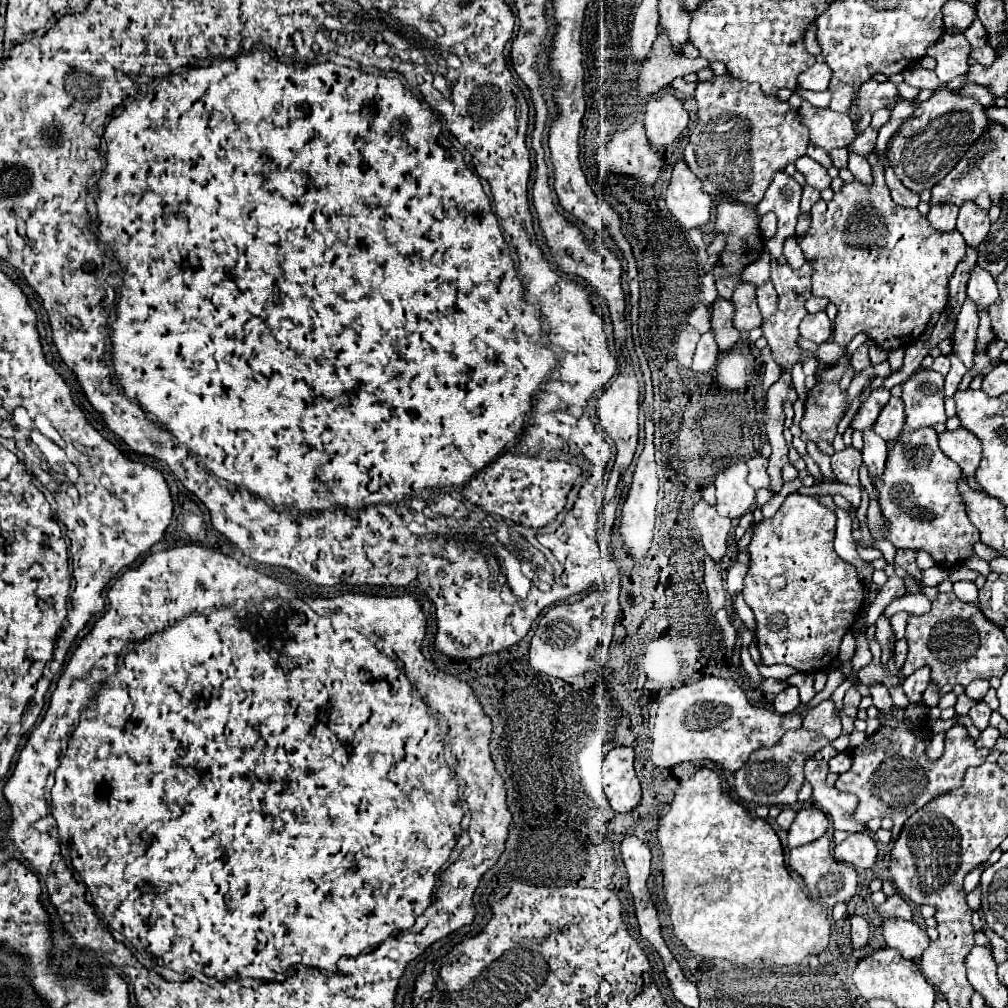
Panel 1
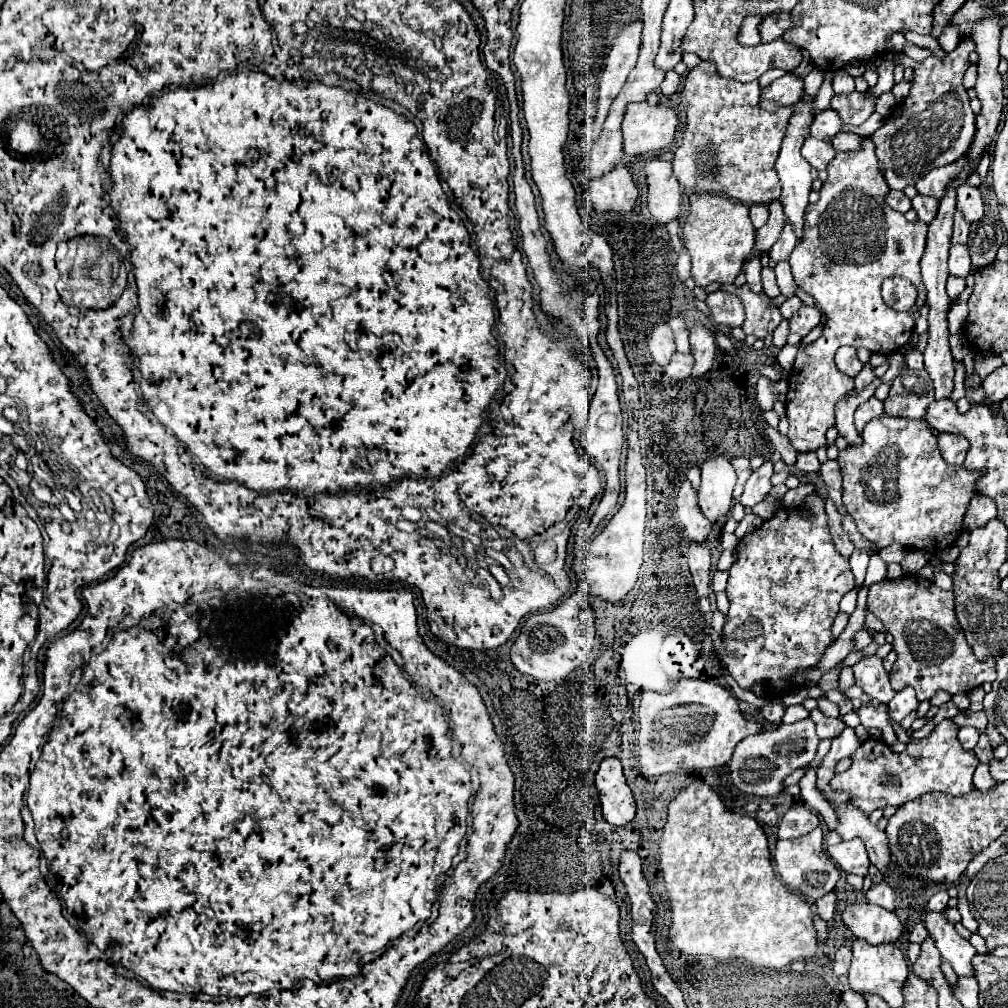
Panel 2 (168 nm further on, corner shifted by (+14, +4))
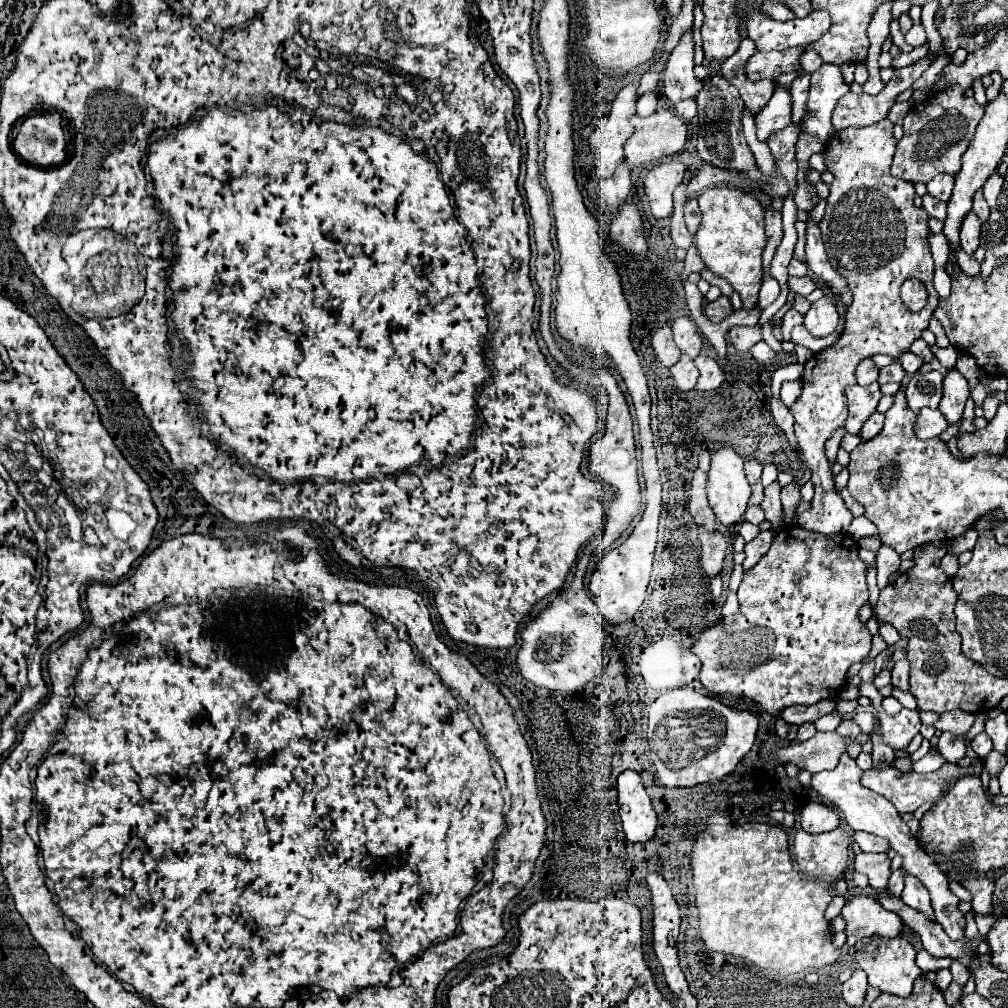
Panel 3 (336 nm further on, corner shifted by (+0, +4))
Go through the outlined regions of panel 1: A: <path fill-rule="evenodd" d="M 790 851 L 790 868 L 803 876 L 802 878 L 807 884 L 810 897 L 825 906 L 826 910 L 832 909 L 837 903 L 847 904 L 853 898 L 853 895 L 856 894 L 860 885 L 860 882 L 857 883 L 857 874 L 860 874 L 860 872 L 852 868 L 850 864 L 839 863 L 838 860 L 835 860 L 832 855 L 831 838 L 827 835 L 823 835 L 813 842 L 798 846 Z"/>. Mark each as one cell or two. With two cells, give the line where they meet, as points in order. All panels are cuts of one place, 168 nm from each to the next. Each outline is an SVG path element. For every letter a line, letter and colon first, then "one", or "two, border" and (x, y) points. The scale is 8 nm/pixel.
A: one

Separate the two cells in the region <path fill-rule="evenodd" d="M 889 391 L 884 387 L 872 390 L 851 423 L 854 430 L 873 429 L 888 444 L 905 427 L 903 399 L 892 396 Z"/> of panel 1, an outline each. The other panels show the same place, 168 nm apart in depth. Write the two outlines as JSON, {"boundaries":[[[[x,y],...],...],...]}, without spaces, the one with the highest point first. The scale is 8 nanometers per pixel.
{"boundaries":[[[[880,387],[872,390],[870,396],[861,405],[853,418],[852,427],[854,430],[868,430],[874,428],[874,424],[881,413],[884,404],[891,398],[890,390]]],[[[891,396],[887,404],[884,404],[879,418],[876,419],[873,431],[888,444],[899,437],[905,425],[904,403],[902,398]]]]}

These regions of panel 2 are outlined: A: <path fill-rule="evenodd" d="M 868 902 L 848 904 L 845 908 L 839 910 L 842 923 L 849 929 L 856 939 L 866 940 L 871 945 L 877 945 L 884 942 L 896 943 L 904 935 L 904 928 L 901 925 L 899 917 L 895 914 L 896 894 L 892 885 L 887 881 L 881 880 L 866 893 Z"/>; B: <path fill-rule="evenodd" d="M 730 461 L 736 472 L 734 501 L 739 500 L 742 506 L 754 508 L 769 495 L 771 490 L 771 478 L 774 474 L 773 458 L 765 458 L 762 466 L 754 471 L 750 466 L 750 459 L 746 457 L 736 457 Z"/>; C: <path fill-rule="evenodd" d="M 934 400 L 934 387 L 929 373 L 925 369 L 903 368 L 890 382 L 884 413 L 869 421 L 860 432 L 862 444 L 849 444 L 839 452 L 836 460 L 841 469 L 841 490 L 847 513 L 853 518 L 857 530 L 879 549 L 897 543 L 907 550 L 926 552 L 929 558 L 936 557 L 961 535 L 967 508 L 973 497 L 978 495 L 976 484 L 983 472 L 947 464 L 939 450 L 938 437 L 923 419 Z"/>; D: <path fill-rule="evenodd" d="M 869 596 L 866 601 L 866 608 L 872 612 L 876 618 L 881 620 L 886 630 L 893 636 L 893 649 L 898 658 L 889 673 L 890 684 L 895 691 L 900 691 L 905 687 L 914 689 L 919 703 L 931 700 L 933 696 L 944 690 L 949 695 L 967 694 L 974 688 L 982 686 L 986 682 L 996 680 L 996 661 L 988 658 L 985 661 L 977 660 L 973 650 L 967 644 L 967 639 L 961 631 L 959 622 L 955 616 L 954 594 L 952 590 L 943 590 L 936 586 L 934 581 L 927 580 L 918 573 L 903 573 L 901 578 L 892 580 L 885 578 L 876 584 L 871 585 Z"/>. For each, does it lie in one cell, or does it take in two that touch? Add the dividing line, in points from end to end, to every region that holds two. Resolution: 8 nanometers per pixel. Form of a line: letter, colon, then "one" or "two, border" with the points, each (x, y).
A: two, border (867, 902), (875, 903), (893, 911)
B: two, border (752, 471), (744, 483), (739, 499)
C: two, border (884, 413), (898, 418), (922, 418)
D: one

